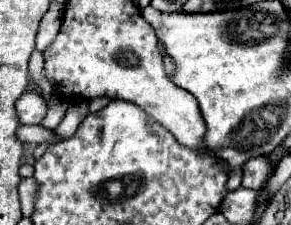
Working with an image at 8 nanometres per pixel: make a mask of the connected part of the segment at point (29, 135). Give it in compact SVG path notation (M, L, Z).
M20 125L18 129L18 139L24 143L32 143L32 145L42 145L42 143L60 143L62 139L56 137L56 133L52 129L46 129L42 125Z

